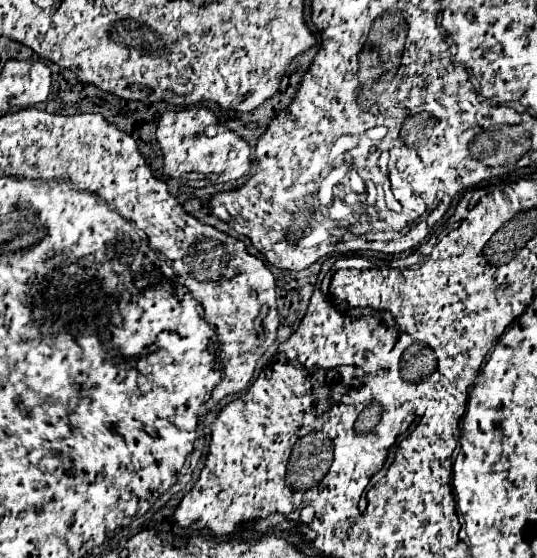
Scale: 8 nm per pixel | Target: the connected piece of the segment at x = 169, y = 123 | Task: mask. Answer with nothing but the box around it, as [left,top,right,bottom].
[157,107,251,183]

